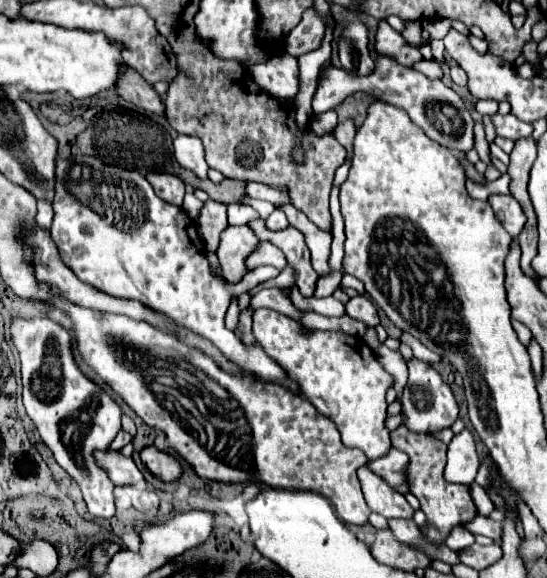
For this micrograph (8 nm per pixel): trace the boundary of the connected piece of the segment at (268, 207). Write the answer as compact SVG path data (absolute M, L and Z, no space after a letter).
M248 195L243 196L240 199L240 202L242 204L252 206L252 208L254 208L258 212L260 218L262 219L267 219L268 216L270 216L270 214L272 214L272 212L275 210L275 206L270 202L253 199L253 198L250 198Z

